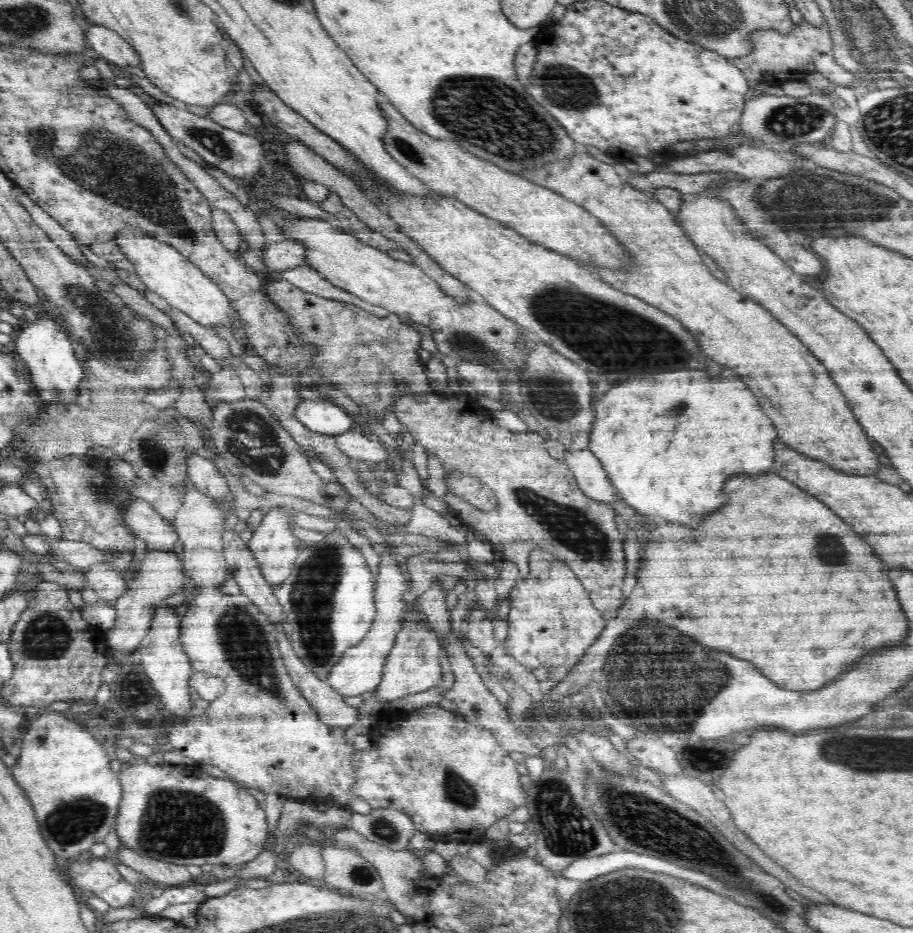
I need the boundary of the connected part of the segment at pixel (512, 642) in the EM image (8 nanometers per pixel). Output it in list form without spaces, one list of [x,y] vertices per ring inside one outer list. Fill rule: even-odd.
[[[541,548],[532,550],[527,561],[526,578],[519,577],[513,588],[506,588],[506,592],[502,592],[501,602],[506,604],[506,608],[510,608],[506,650],[510,657],[526,668],[546,666],[550,669],[550,666],[565,666],[569,669],[585,655],[600,636],[606,626],[608,615],[594,607],[586,589],[566,562],[558,560],[553,554]]]

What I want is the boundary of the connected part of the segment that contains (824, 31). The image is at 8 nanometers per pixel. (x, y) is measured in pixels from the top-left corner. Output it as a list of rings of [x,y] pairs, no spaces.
[[[822,20],[819,27],[808,21],[802,21],[794,25],[786,35],[778,31],[758,31],[752,35],[752,41],[752,50],[746,56],[729,59],[744,73],[750,89],[756,84],[781,86],[786,81],[804,80],[804,69],[810,62],[814,64],[815,70],[832,84],[848,86],[854,80],[854,74],[836,63],[832,55],[830,29],[828,29],[828,24]]]

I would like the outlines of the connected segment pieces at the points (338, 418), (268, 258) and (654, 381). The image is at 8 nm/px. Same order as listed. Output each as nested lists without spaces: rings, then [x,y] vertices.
[[[304,400],[296,406],[294,418],[312,432],[336,435],[355,428],[355,422],[348,412],[329,401]]]
[[[291,240],[279,243],[270,241],[263,246],[259,254],[272,274],[306,264],[303,246]]]
[[[724,370],[724,374],[718,378],[714,374],[704,374],[704,372],[664,372],[656,376],[646,376],[646,378],[630,378],[622,382],[620,386],[608,390],[598,402],[594,402],[595,419],[593,430],[590,433],[589,449],[598,456],[602,462],[602,467],[608,472],[609,481],[613,484],[615,491],[620,494],[622,500],[634,508],[638,514],[646,518],[662,518],[662,520],[682,520],[682,524],[690,524],[690,516],[702,516],[702,512],[710,512],[710,508],[722,508],[722,480],[730,476],[730,472],[754,473],[756,475],[772,471],[774,462],[774,443],[777,441],[778,431],[770,424],[768,416],[760,410],[754,394],[742,384],[742,380],[732,372]]]

